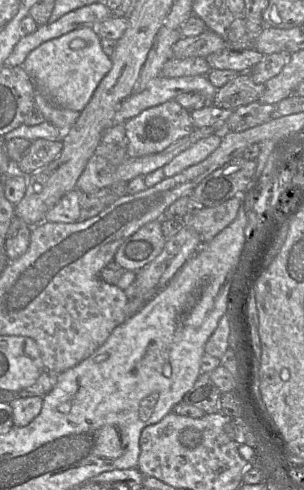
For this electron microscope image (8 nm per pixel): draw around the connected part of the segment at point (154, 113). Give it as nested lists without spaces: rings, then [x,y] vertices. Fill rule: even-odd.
[[[176,100],[150,107],[124,123],[128,139],[127,152],[130,157],[143,157],[159,153],[179,139],[188,136],[194,129],[190,111]]]

